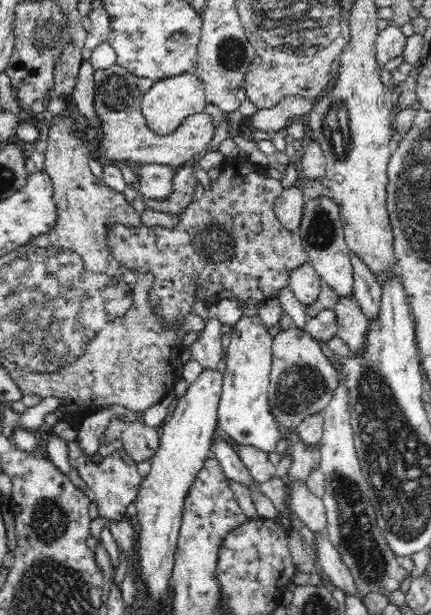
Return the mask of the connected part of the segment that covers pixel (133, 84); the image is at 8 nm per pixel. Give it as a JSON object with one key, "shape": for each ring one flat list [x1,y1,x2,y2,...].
{"shape":[[118,63,106,69,95,70,95,86,97,90,96,116,100,120,101,138,98,138,100,157,112,162,132,161,136,163,158,164,168,166,184,166,195,155,206,151,214,139,216,127,212,125,212,117,205,112,190,115,170,134,156,134,148,127,141,113,141,91,137,88,137,76,119,67]]}

